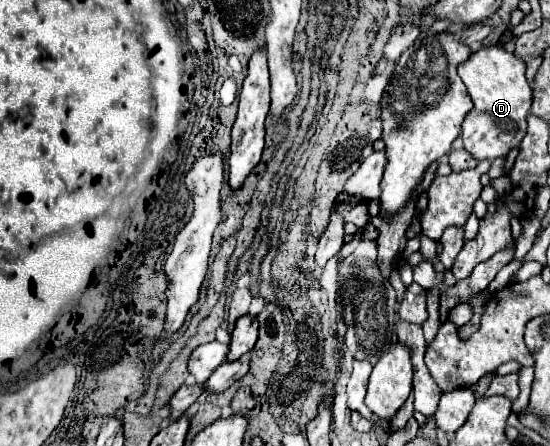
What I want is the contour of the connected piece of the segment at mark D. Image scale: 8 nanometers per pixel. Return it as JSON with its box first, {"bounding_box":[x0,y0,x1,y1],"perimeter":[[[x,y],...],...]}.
{"bounding_box":[458,44,532,160],"perimeter":[[[500,44],[484,46],[478,52],[472,52],[470,58],[458,66],[458,74],[474,102],[474,110],[470,110],[462,122],[462,138],[464,148],[476,160],[506,156],[512,148],[520,146],[526,136],[526,116],[532,106],[532,88],[524,72],[524,62]]]}

